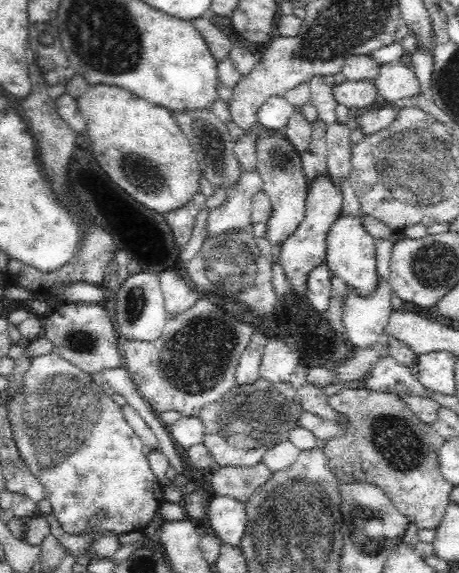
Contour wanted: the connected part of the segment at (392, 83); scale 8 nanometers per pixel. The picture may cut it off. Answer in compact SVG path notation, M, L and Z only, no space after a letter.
M391 62L380 66L379 74L374 78L379 101L393 102L401 98L411 98L421 92L419 81L408 62Z

